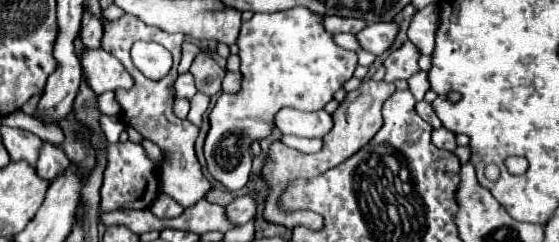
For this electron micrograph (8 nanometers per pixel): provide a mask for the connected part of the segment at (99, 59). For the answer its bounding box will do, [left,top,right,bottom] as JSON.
[80,48,134,94]

